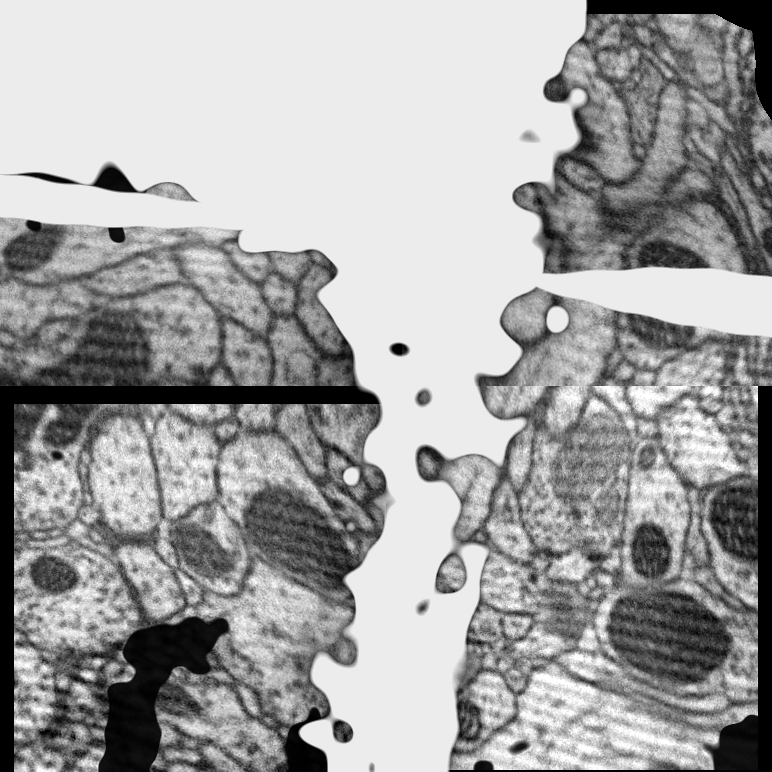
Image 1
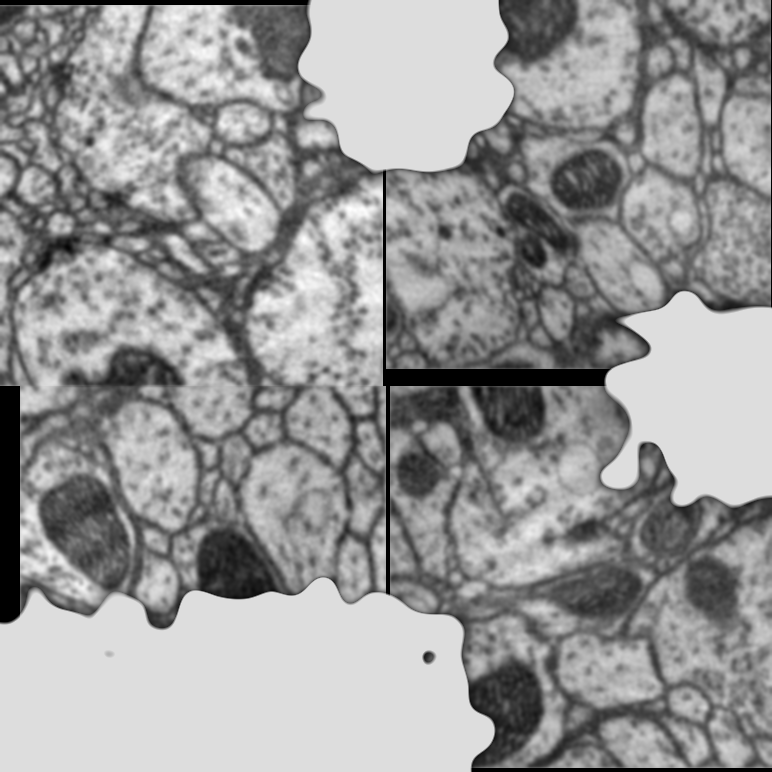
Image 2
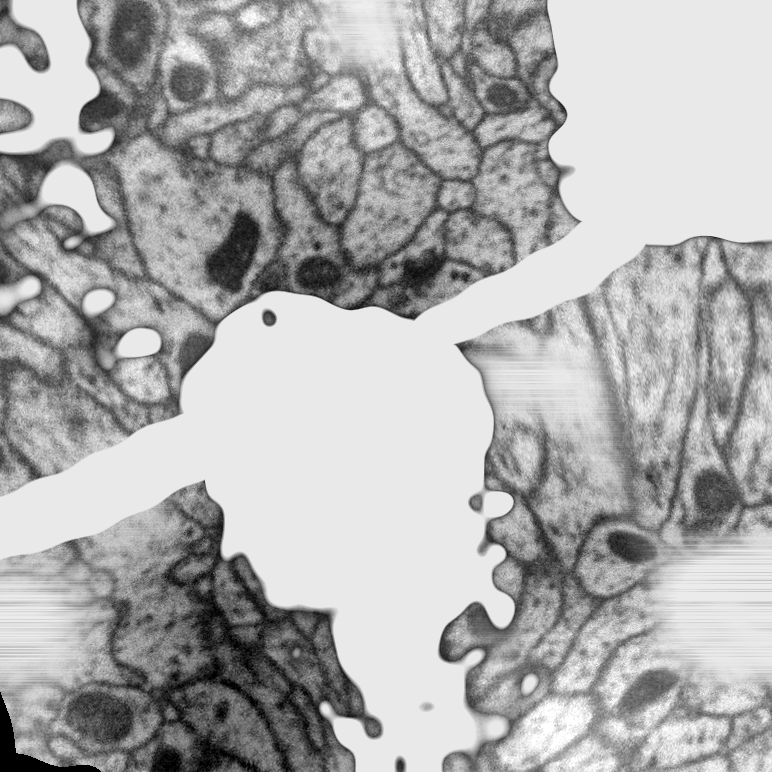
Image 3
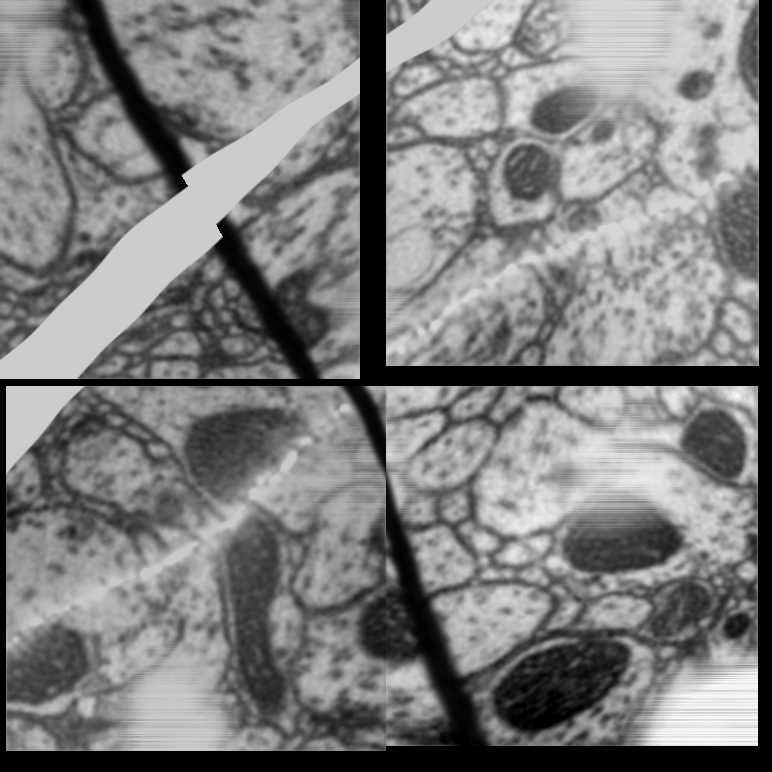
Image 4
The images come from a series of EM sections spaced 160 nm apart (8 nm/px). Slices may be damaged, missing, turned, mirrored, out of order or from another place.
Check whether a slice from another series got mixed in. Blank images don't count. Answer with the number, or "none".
3

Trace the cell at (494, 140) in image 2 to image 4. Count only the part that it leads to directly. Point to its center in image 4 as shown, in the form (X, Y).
(472, 264)

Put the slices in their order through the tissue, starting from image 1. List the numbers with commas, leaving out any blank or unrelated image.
1, 4, 2

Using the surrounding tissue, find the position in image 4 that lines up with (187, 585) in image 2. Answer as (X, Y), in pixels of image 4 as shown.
(628, 584)

